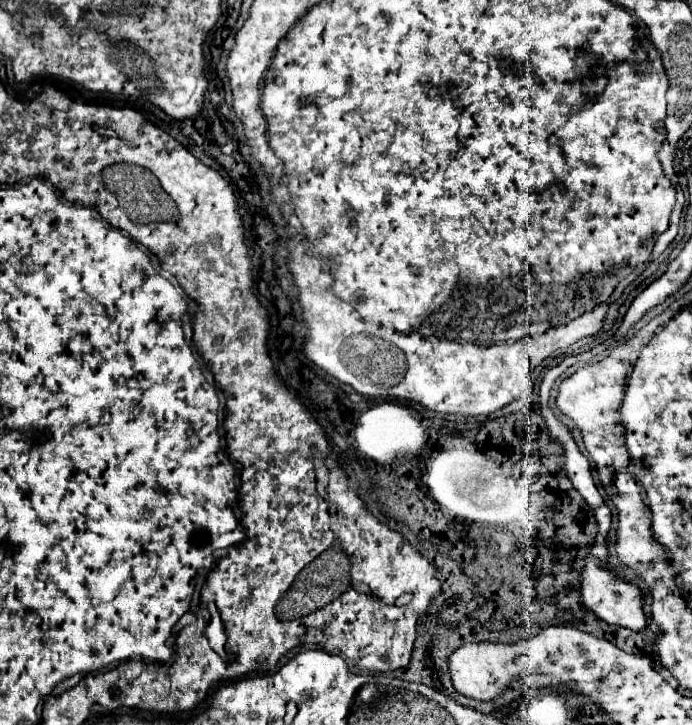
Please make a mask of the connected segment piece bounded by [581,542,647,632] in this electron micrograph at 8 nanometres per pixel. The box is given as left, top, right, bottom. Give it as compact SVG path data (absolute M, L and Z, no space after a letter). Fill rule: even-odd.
M603 542L597 550L597 546L591 548L591 554L585 558L585 568L581 572L581 596L583 596L583 606L591 610L597 618L601 618L607 624L623 626L635 632L641 632L647 628L647 618L643 612L643 592L639 586L625 582L621 576L615 576L607 568L607 551L603 550L607 542Z

